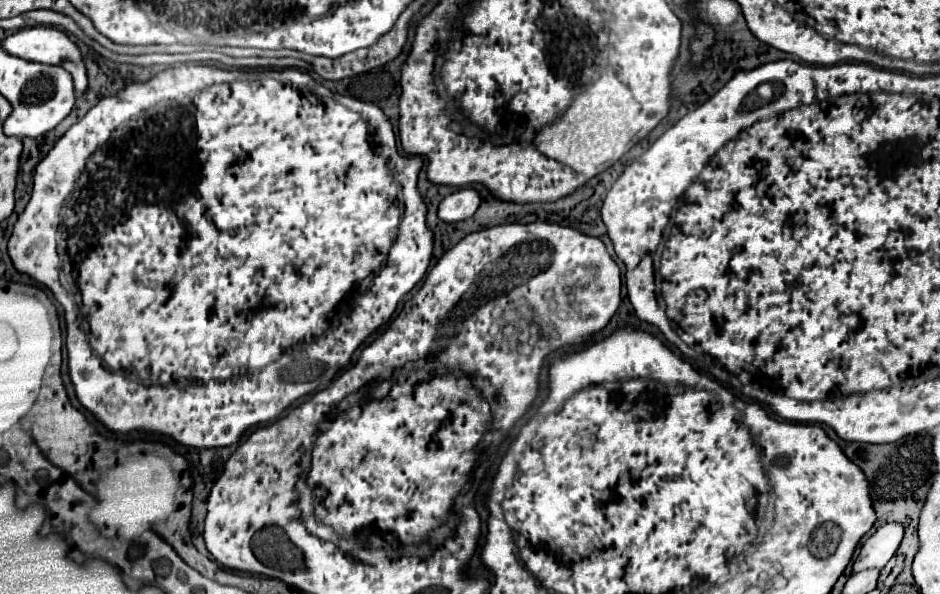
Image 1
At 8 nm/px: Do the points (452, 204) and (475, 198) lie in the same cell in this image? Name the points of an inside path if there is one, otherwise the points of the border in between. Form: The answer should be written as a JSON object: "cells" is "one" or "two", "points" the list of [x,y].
{"cells":"one","points":[[454,198]]}

